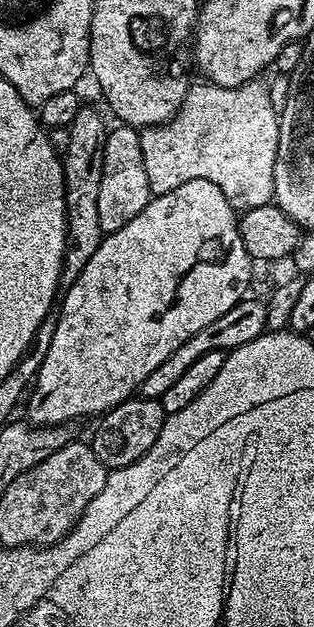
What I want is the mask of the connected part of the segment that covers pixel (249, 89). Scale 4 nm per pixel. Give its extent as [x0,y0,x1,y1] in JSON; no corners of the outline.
[140,79,280,211]

